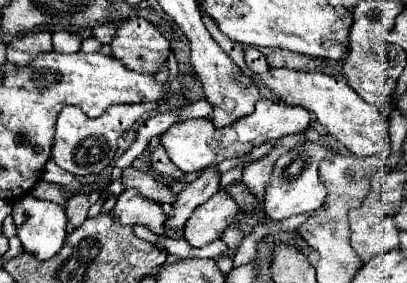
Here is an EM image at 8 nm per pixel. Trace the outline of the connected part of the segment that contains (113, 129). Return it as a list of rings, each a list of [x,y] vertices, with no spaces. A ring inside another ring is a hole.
[[[146,102],[146,104],[118,104],[110,106],[102,116],[90,118],[82,114],[76,106],[64,106],[56,120],[56,132],[54,132],[54,146],[52,156],[58,166],[74,176],[88,176],[88,174],[100,174],[106,166],[114,162],[118,138],[132,128],[132,124],[148,110],[154,110],[158,104]]]

